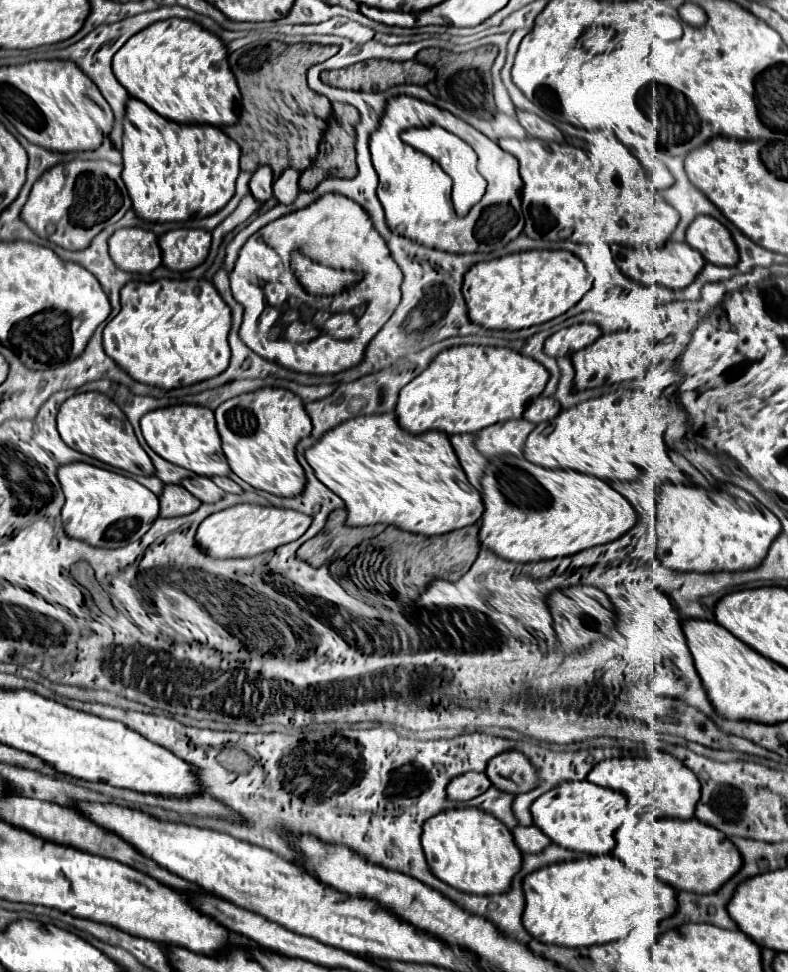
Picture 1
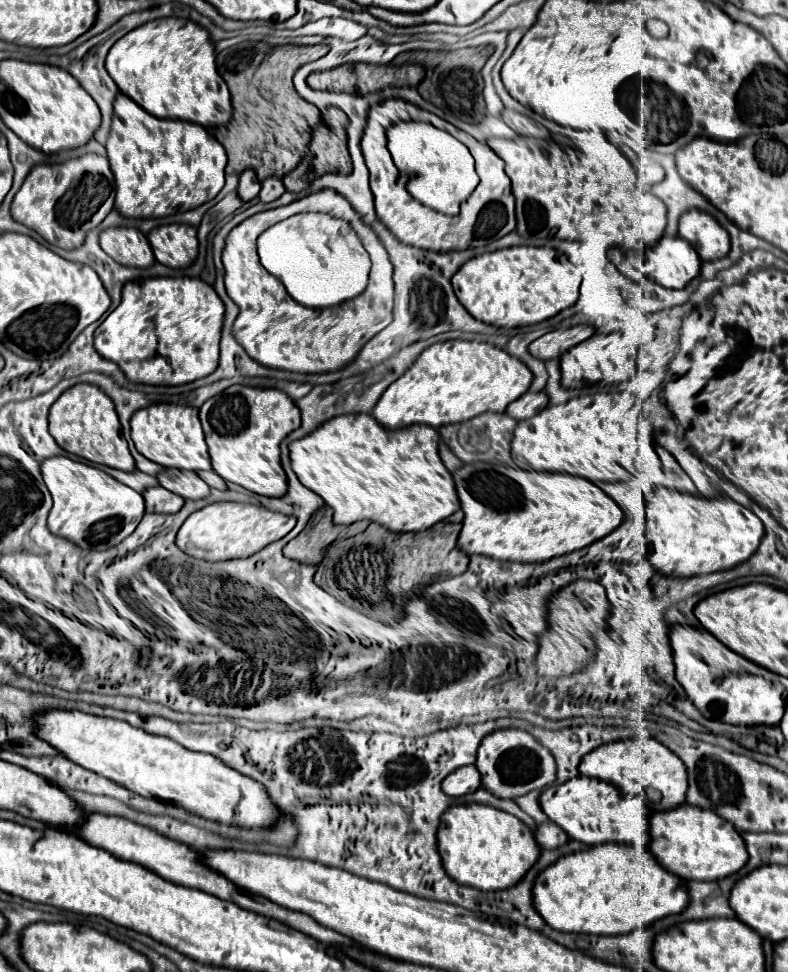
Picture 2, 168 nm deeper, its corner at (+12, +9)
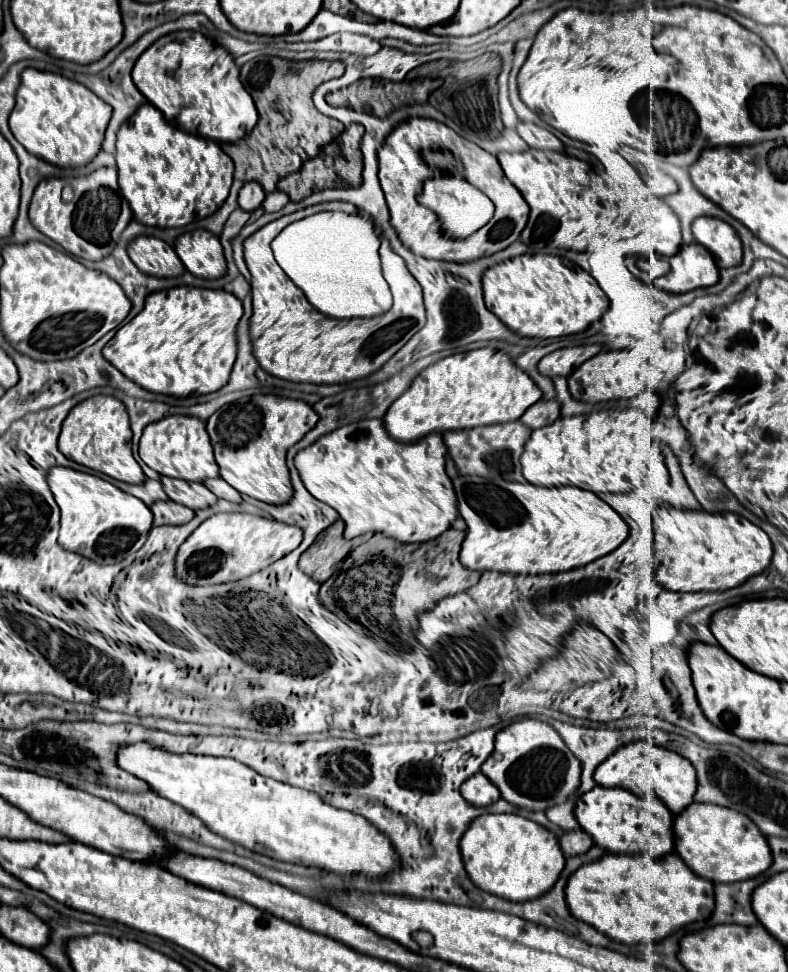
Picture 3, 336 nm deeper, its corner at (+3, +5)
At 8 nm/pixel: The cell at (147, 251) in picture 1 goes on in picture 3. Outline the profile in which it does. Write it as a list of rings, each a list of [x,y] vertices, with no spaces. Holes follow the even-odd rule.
[[[135,237],[127,245],[127,253],[139,271],[153,277],[177,277],[185,271],[173,247],[157,237]]]

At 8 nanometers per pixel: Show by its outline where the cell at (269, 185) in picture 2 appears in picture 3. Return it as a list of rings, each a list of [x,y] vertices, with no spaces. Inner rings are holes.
[[[273,191],[273,193],[269,193],[269,195],[265,197],[263,209],[265,209],[267,213],[271,213],[271,211],[281,211],[287,203],[289,203],[289,197],[287,197],[283,191]]]

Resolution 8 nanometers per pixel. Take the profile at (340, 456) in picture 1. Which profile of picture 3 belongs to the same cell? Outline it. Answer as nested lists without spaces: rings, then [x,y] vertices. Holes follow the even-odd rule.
[[[363,419],[343,425],[299,451],[295,467],[311,495],[331,505],[345,521],[345,539],[353,539],[367,531],[381,531],[401,543],[419,543],[435,539],[459,517],[457,497],[445,473],[445,455],[447,445],[439,433],[427,435],[415,443],[399,443],[389,437],[381,419]]]

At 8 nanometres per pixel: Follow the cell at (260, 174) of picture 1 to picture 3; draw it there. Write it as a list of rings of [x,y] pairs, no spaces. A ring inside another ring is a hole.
[[[255,181],[245,183],[243,189],[239,191],[239,207],[245,211],[255,211],[257,207],[261,207],[263,201],[265,201],[265,189]]]

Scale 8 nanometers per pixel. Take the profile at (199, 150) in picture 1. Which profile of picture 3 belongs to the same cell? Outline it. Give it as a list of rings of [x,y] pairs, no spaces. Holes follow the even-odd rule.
[[[143,103],[143,105],[121,125],[121,129],[117,131],[117,153],[115,153],[115,157],[117,157],[117,173],[119,173],[119,187],[121,187],[121,193],[123,193],[125,199],[129,201],[129,207],[131,207],[131,211],[133,211],[133,217],[135,217],[139,223],[143,223],[143,225],[151,225],[151,227],[183,227],[183,225],[187,225],[187,223],[193,223],[193,221],[199,221],[199,219],[203,219],[203,217],[213,215],[213,213],[225,203],[225,199],[229,197],[229,189],[231,189],[231,181],[233,181],[233,161],[229,159],[229,155],[223,153],[221,147],[219,147],[215,141],[211,141],[211,139],[205,139],[205,137],[201,139],[201,137],[197,137],[197,135],[189,135],[189,133],[185,133],[185,131],[179,131],[179,129],[167,125],[167,121],[163,119],[163,115],[161,115],[151,103]]]

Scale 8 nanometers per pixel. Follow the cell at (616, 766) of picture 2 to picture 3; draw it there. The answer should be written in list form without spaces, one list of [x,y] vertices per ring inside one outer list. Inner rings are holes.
[[[633,741],[619,747],[597,767],[595,783],[601,787],[627,789],[637,797],[643,797],[647,791],[655,791],[655,795],[675,815],[693,803],[693,795],[697,791],[697,775],[693,765],[675,751],[653,745],[649,741]]]

